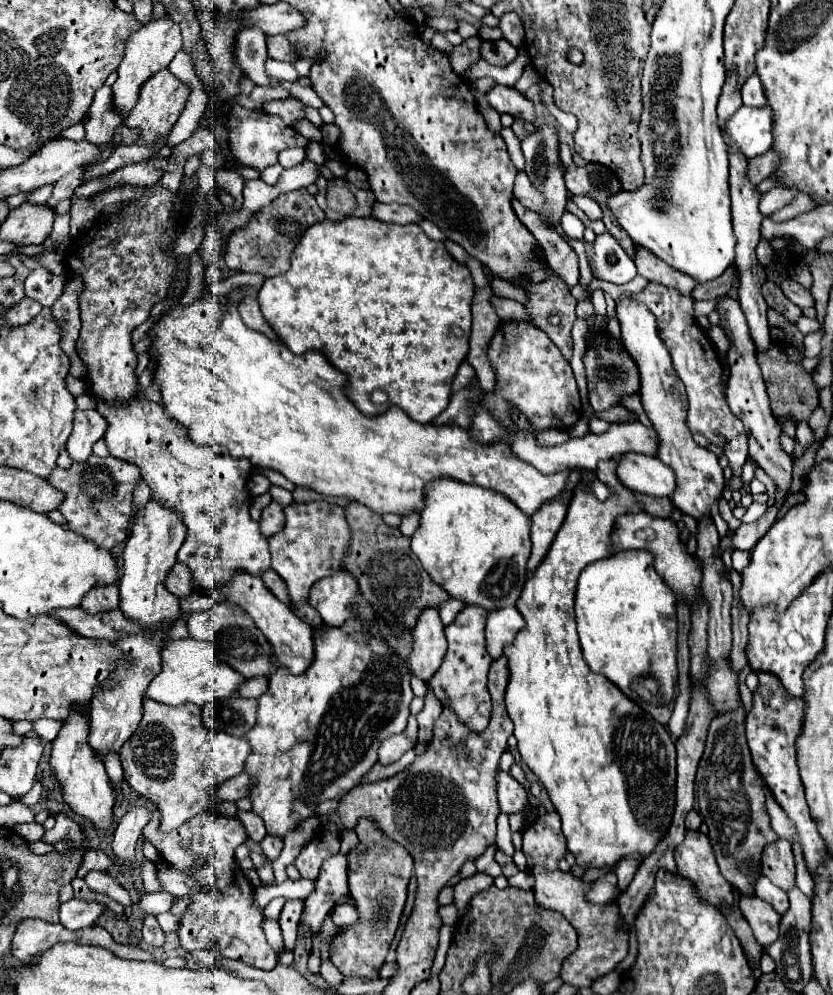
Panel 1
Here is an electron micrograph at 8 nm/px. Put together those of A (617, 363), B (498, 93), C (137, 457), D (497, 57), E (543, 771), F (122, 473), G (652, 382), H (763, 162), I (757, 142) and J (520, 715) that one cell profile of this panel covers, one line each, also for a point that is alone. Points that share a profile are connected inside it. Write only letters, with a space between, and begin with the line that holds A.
A
B
C
D
E J
F
G
H
I

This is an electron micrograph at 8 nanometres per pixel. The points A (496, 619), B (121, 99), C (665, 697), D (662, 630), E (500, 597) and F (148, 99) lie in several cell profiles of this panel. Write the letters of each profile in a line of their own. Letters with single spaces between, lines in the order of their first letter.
A
B
C D
E
F

